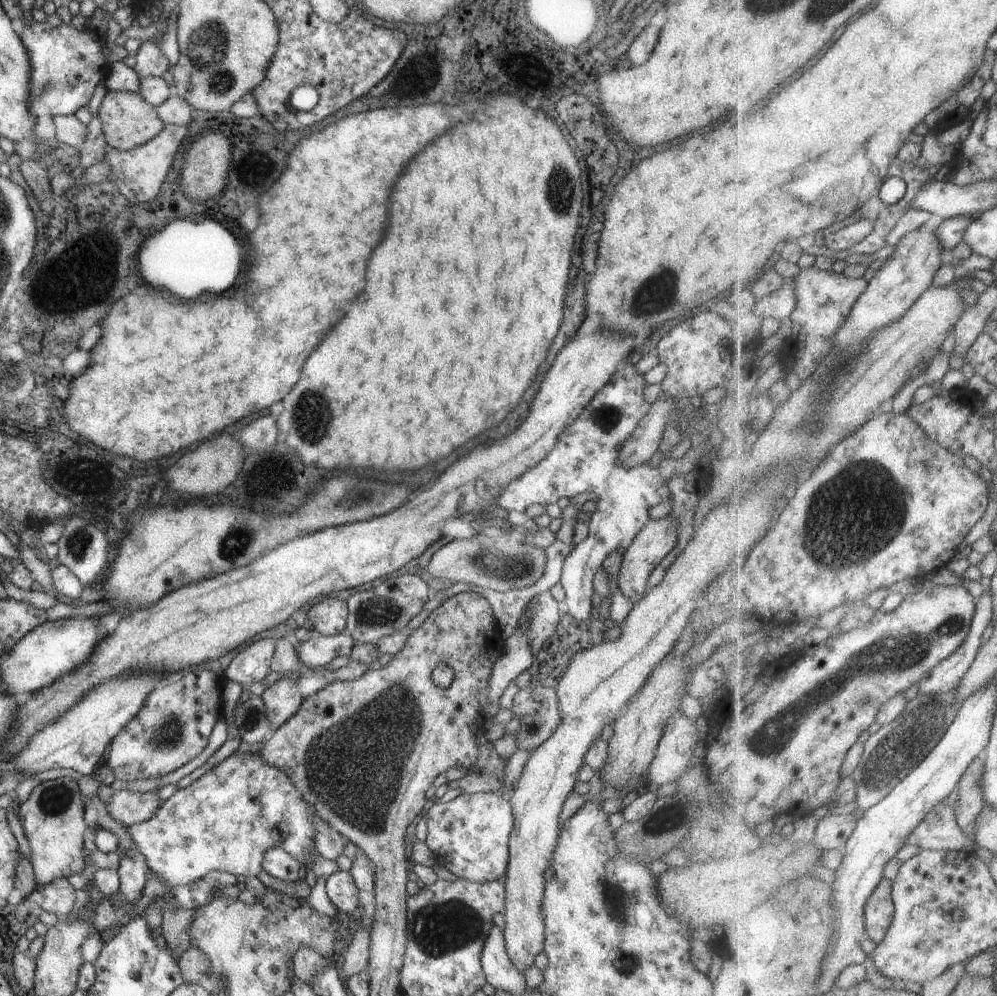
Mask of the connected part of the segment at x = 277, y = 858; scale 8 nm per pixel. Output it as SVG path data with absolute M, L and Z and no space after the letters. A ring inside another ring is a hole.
M274 847L264 853L260 868L274 878L290 882L303 875L304 864L283 848Z

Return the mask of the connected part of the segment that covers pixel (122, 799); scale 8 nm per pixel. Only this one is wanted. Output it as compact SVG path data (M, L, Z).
M122 789L115 791L107 811L114 820L131 827L151 819L163 802L158 797L158 790L140 793Z

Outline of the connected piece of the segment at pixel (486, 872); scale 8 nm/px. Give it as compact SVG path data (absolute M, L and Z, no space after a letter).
M500 792L461 793L449 802L435 802L426 810L425 818L425 843L440 866L444 866L460 879L475 883L491 883L506 874L509 838L514 830L514 815L509 796Z

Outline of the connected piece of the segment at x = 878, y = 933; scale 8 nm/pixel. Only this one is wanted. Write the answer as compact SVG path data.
M892 879L882 881L866 907L868 936L878 944L885 941L897 913L894 885Z

